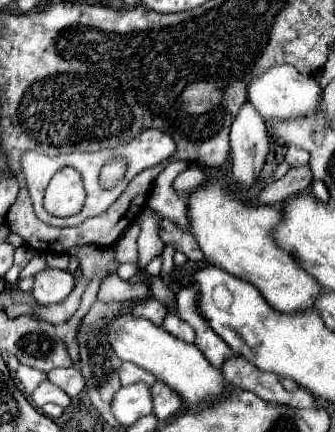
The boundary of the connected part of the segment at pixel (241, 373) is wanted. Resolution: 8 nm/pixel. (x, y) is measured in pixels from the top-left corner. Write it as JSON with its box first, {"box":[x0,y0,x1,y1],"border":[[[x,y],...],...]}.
{"box":[222,355,316,409],"border":[[[234,355],[234,357],[226,359],[224,365],[222,365],[222,373],[224,373],[224,379],[226,379],[228,385],[252,391],[266,401],[274,401],[274,403],[280,403],[280,405],[290,405],[294,409],[316,407],[314,397],[306,389],[286,391],[280,383],[278,375],[256,369],[244,357]]]}

